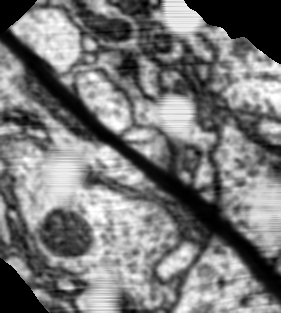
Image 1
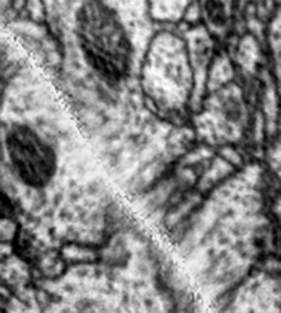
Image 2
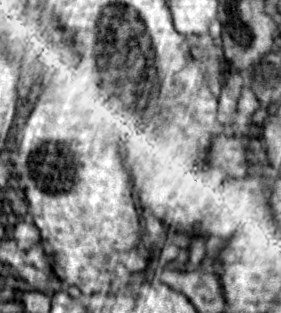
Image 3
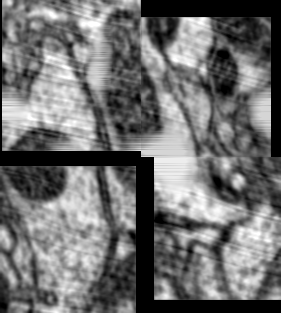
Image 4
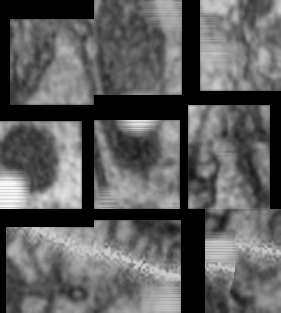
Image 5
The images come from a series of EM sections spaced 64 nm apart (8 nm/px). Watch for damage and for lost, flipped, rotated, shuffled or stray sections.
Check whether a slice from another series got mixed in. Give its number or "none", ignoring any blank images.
none

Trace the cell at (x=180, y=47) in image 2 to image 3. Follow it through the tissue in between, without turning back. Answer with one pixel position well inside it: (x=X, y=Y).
(x=190, y=79)

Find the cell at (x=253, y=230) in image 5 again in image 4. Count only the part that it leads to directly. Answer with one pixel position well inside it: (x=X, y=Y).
(x=256, y=244)

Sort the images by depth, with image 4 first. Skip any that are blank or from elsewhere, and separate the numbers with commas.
4, 5, 3, 1, 2

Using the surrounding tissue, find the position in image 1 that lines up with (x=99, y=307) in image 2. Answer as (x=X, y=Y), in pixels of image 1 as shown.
(x=231, y=293)

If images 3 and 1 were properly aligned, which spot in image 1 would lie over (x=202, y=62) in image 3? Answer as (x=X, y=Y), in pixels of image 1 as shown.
(x=104, y=80)

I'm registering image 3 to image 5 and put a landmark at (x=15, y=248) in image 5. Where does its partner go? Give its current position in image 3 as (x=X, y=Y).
(x=11, y=249)

